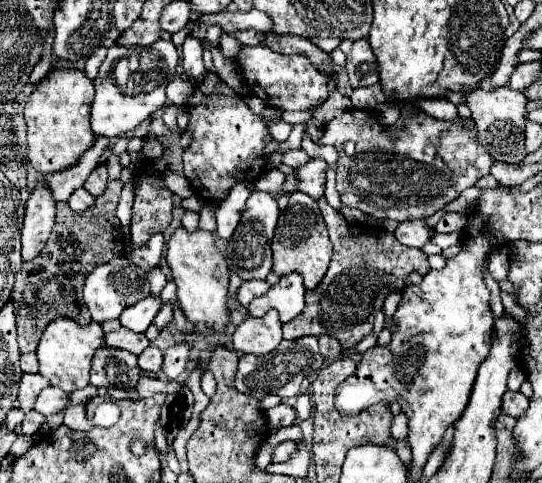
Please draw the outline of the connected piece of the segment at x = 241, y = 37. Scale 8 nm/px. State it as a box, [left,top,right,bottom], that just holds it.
[232,30,262,46]

